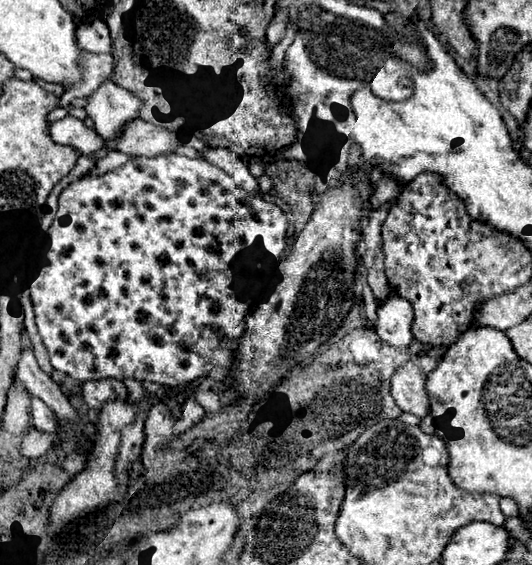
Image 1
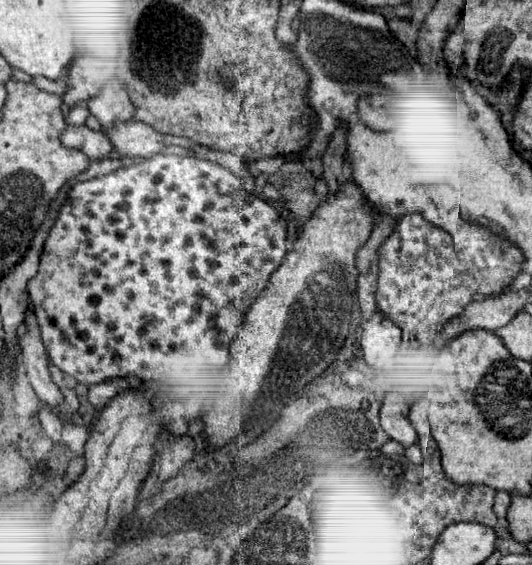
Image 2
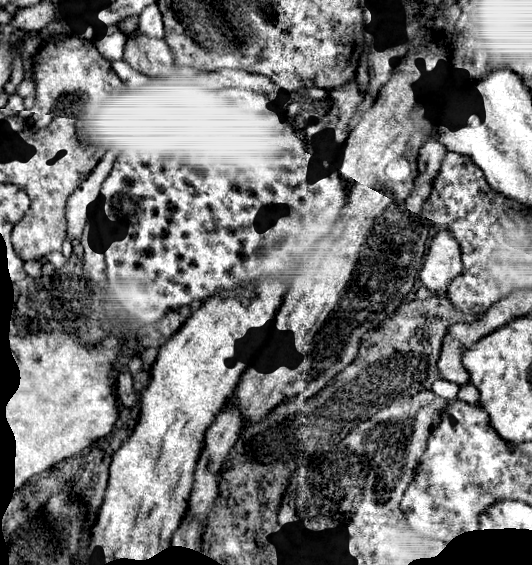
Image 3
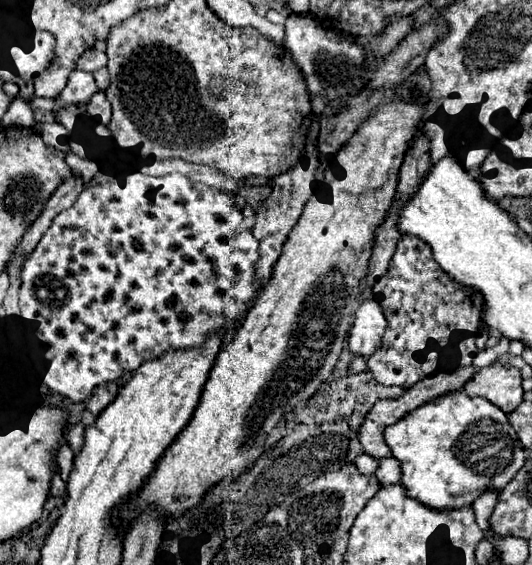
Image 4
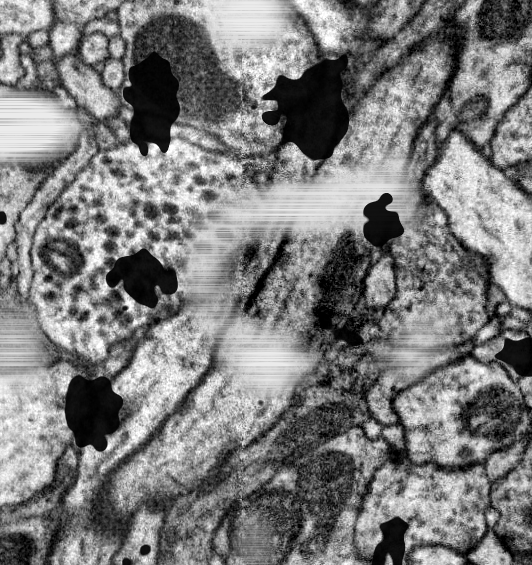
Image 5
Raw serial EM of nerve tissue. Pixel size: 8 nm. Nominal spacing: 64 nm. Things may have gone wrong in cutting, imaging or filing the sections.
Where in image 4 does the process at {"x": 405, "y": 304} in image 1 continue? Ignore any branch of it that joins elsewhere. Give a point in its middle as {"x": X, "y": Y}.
{"x": 370, "y": 327}

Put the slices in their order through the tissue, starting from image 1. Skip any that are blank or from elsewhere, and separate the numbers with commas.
1, 2, 3, 4, 5

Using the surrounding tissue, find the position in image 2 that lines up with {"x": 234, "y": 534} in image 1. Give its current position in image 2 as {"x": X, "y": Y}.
{"x": 224, "y": 564}

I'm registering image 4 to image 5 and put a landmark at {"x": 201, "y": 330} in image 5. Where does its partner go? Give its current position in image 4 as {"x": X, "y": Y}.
{"x": 189, "y": 365}

